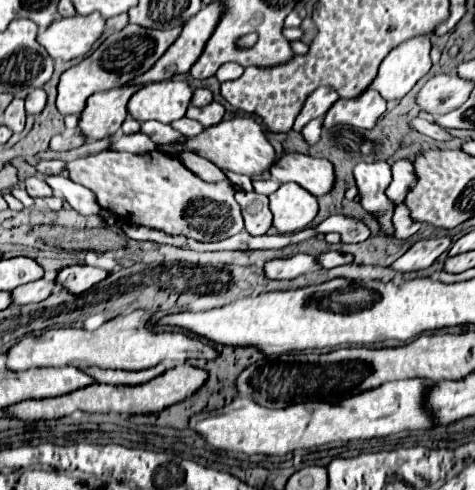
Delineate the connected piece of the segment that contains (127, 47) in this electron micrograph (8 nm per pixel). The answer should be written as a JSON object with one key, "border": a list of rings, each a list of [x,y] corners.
{"border":[[[128,24],[124,30],[112,32],[90,56],[86,56],[80,64],[68,68],[60,76],[58,98],[56,98],[58,112],[62,116],[68,116],[68,114],[80,116],[86,100],[92,94],[120,88],[128,82],[132,82],[136,76],[148,72],[156,64],[156,60],[160,60],[160,56],[176,42],[180,32],[182,32],[182,26],[172,28],[172,30],[146,30],[146,28],[140,28],[136,24]]]}

